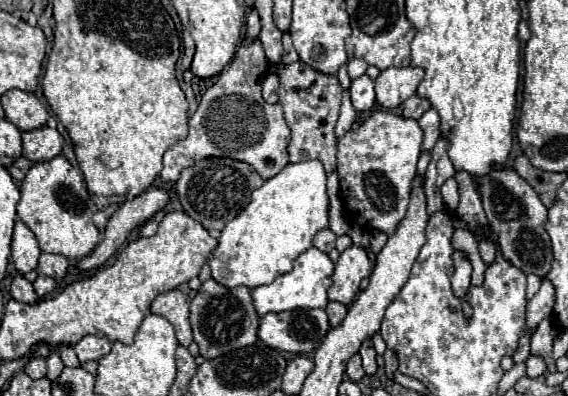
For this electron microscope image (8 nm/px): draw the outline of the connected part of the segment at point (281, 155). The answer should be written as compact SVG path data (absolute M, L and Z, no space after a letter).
M244 39L234 61L218 75L216 83L206 89L196 113L188 121L188 137L166 149L160 173L164 183L174 183L184 167L190 167L204 157L230 157L250 163L262 179L274 177L288 165L290 127L284 121L282 107L278 103L268 105L260 95L266 69L268 63L260 41L248 43Z

